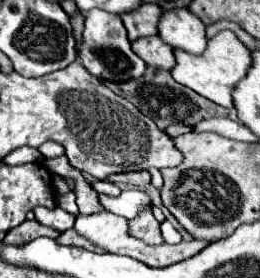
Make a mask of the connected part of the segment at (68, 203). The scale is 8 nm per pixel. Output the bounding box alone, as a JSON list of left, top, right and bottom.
[56,191,79,215]

